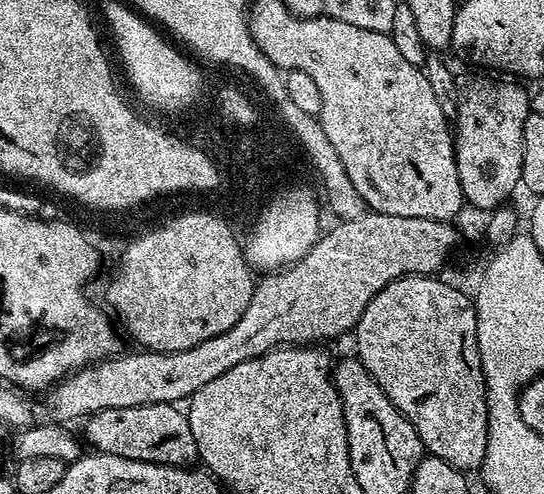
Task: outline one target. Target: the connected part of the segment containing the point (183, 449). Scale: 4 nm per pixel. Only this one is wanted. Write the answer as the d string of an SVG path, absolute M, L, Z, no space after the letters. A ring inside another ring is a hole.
M151 403L115 407L92 414L84 425L84 440L88 444L90 441L92 448L99 453L119 455L123 459L135 459L137 462L178 467L192 466L198 460L195 435L191 435L191 423L186 410L176 404Z

